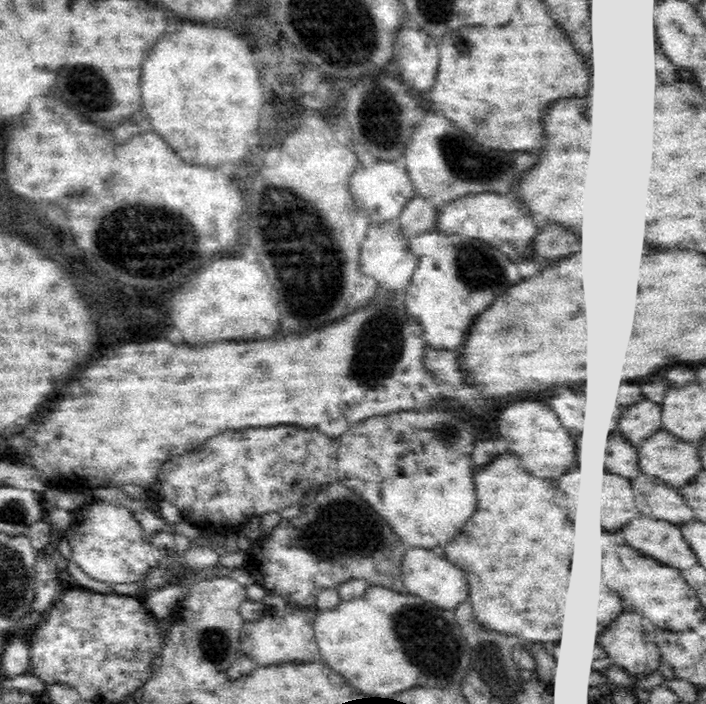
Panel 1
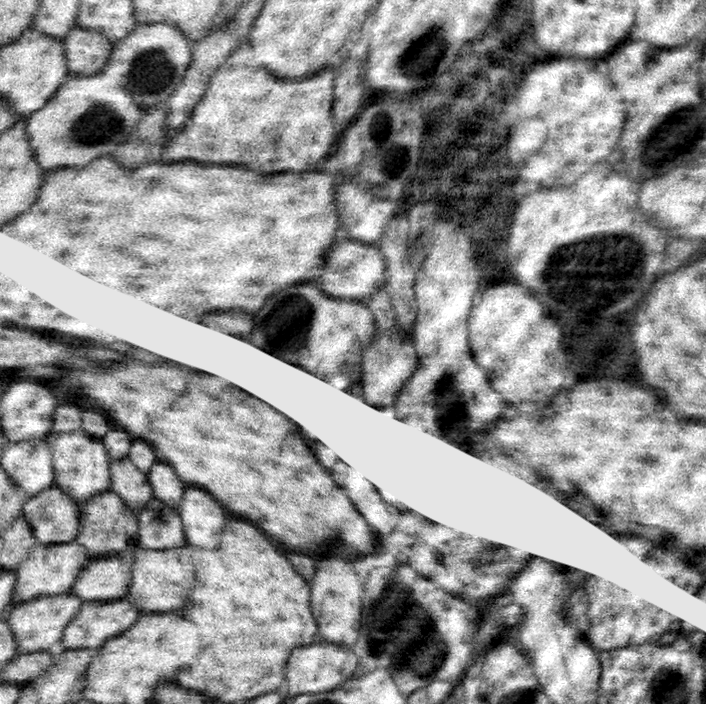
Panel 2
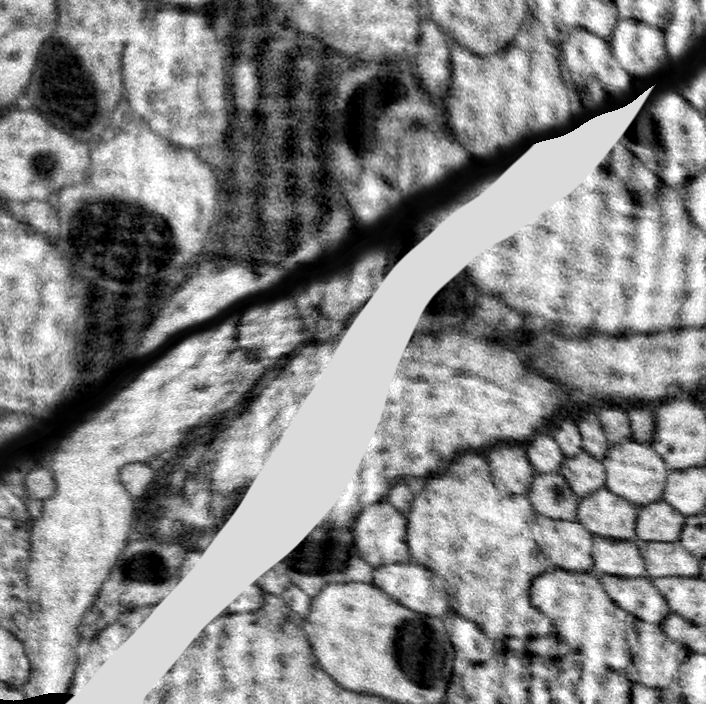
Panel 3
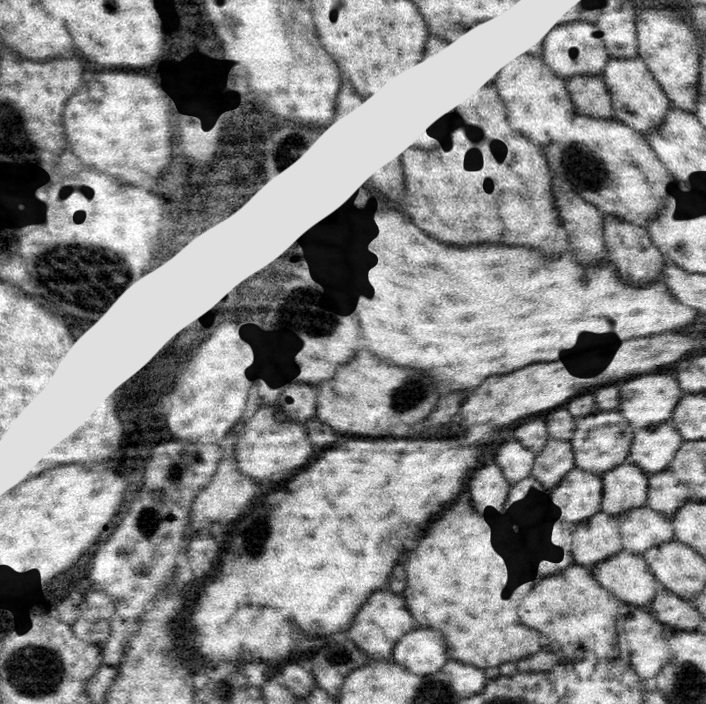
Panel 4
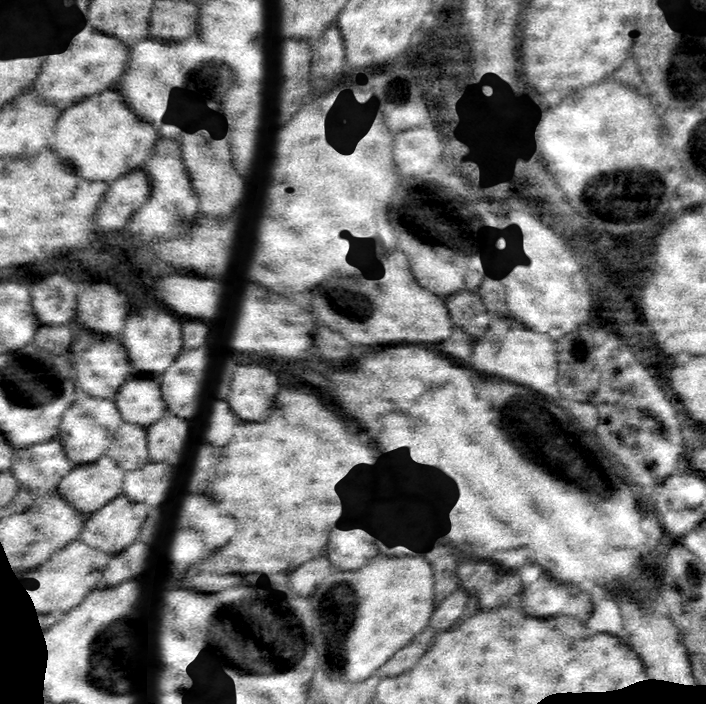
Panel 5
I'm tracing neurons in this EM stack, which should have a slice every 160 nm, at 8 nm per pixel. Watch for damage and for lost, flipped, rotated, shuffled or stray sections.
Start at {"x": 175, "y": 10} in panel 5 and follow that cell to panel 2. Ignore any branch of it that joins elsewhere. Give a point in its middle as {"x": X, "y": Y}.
{"x": 84, "y": 52}

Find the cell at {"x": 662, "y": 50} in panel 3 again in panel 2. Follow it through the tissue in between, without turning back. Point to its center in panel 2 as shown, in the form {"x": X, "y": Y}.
{"x": 102, "y": 10}

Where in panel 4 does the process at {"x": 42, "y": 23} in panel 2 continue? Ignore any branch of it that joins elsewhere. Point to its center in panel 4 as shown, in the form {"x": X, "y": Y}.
{"x": 618, "y": 22}

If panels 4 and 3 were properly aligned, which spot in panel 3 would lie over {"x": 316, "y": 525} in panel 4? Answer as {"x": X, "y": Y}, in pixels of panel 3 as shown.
{"x": 265, "y": 415}

